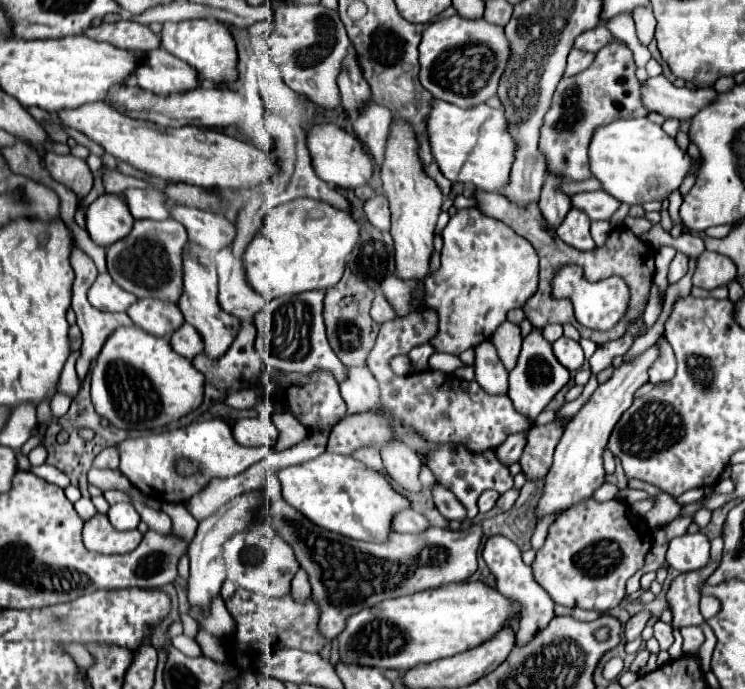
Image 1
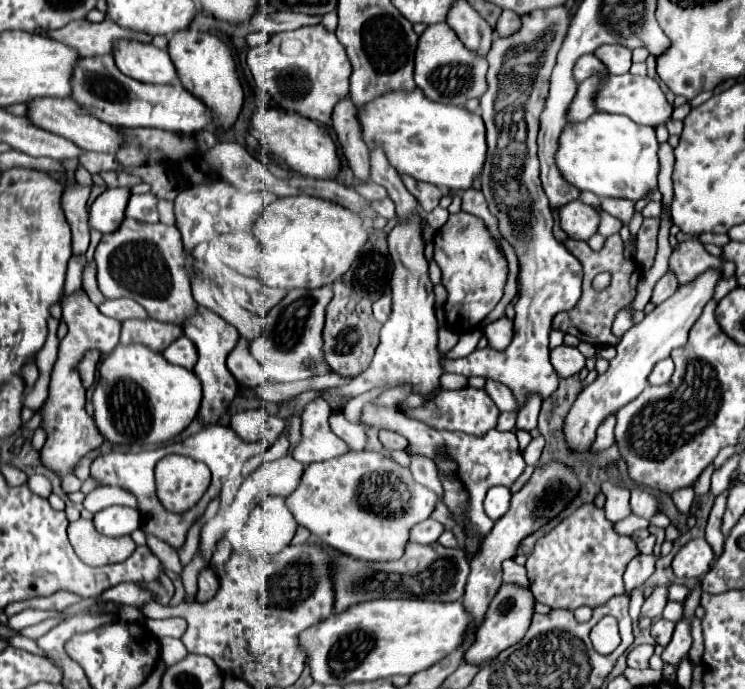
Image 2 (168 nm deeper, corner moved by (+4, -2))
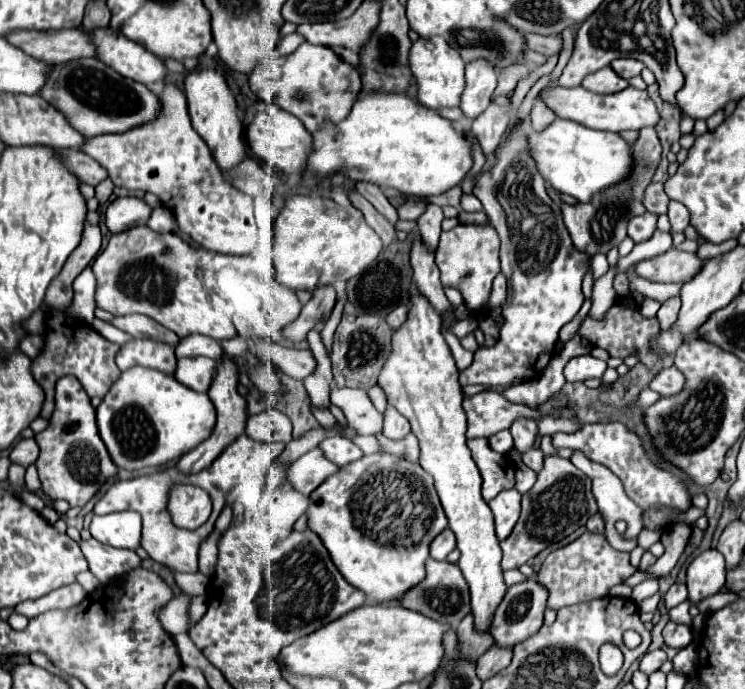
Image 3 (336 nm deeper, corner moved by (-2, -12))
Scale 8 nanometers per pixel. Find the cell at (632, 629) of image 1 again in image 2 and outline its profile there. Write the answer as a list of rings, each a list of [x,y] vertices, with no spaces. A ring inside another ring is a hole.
[[[654,588],[654,592],[644,600],[642,604],[642,618],[650,618],[654,620],[656,616],[660,618],[662,616],[662,610],[666,606],[666,588]]]

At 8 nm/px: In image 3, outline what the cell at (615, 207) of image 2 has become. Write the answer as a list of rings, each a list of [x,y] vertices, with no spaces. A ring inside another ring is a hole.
[[[644,212],[640,216],[634,216],[630,222],[628,222],[628,236],[640,244],[640,242],[646,242],[652,238],[654,230],[656,230],[656,214],[652,212]]]

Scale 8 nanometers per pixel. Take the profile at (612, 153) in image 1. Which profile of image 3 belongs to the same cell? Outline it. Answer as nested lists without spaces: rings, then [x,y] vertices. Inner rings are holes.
[[[556,118],[542,132],[530,132],[526,138],[530,156],[534,158],[540,176],[552,188],[574,196],[578,202],[590,202],[592,194],[626,178],[632,164],[630,146],[618,134],[606,130],[592,130],[578,122],[562,118]]]

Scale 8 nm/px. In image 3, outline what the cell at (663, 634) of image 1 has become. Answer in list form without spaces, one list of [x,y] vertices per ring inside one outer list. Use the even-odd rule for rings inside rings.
[[[670,620],[670,622],[666,624],[662,636],[664,636],[664,642],[666,642],[670,648],[684,648],[684,646],[688,646],[690,640],[692,640],[692,630],[690,630],[688,624],[676,624],[676,622]]]

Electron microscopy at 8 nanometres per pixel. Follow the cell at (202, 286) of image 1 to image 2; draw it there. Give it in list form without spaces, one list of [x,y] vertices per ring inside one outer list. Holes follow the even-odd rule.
[[[198,306],[196,312],[184,320],[182,330],[194,342],[194,346],[198,350],[198,362],[194,366],[194,374],[200,378],[202,388],[204,388],[204,398],[202,398],[202,406],[200,406],[198,414],[204,420],[204,424],[208,426],[208,424],[214,424],[226,412],[228,404],[238,394],[238,382],[226,368],[226,356],[236,346],[240,334],[234,326],[224,322],[224,318],[220,318],[216,312],[208,310],[206,306]]]

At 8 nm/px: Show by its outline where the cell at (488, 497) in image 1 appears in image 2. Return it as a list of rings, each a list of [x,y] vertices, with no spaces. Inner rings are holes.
[[[492,486],[484,498],[484,510],[488,518],[498,520],[500,516],[506,514],[510,504],[510,490],[506,486]]]

